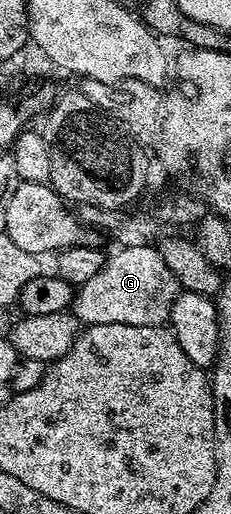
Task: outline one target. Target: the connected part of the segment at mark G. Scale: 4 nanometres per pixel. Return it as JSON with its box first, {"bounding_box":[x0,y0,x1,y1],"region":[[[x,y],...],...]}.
{"bounding_box":[72,245,180,327],"region":[[[123,245],[115,250],[88,283],[77,286],[72,306],[74,318],[83,326],[100,323],[132,323],[132,327],[166,325],[180,286],[160,251],[154,245]]]}

